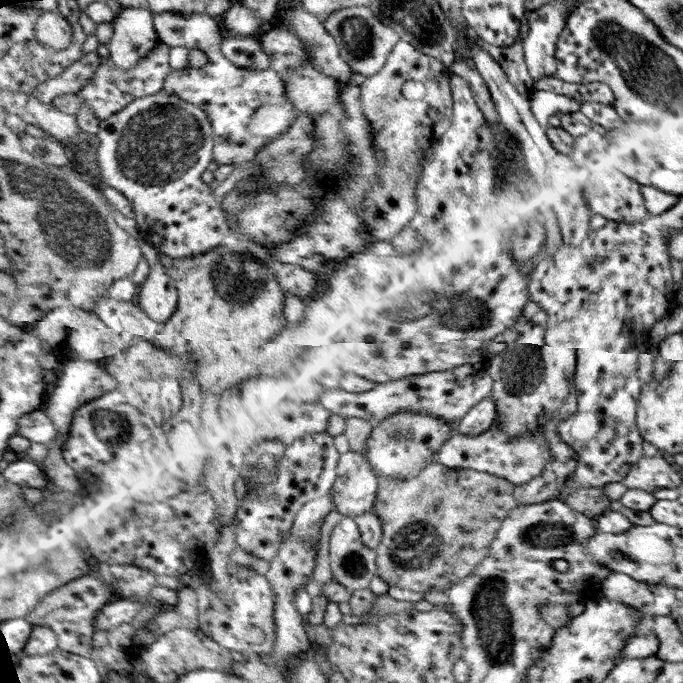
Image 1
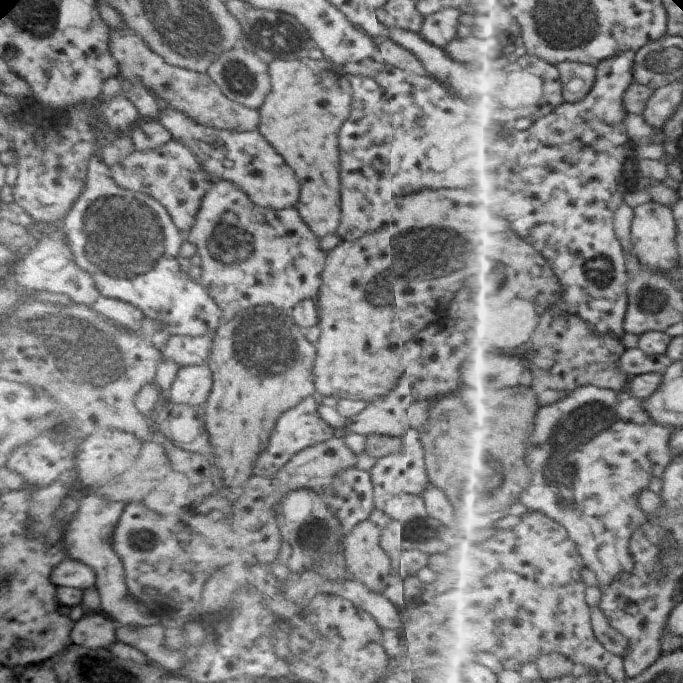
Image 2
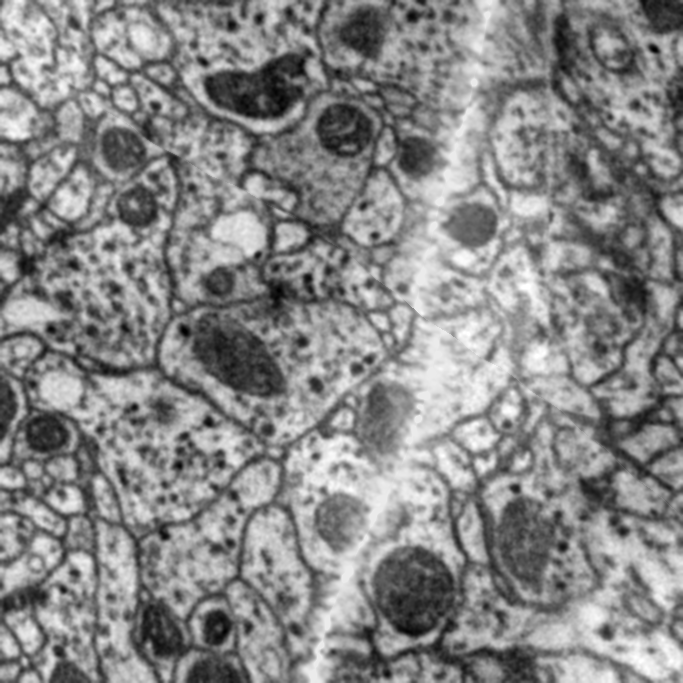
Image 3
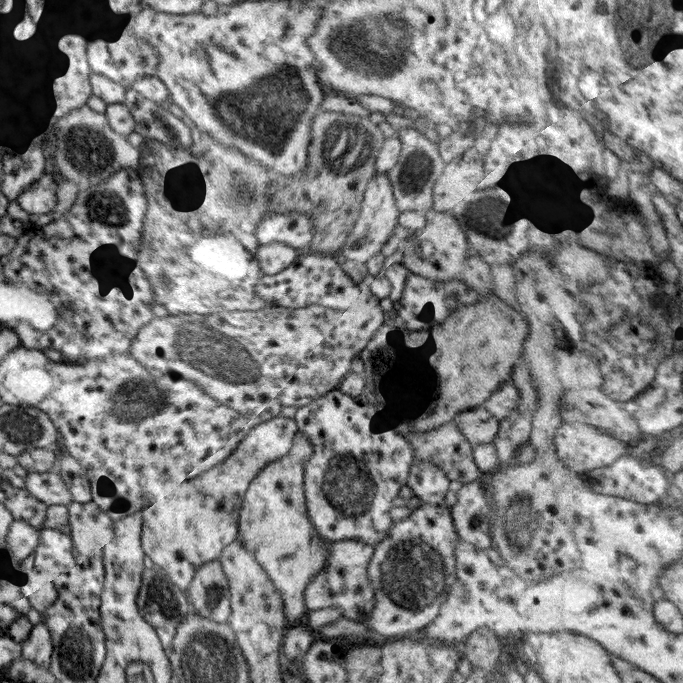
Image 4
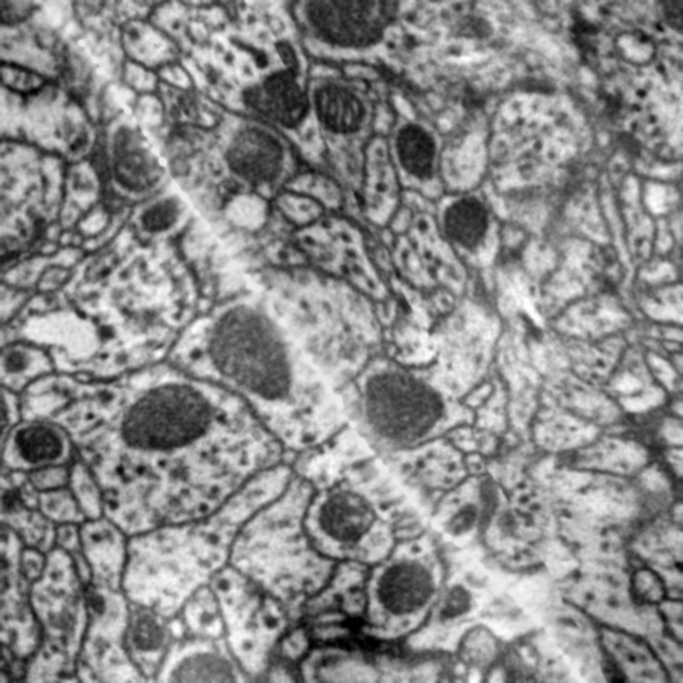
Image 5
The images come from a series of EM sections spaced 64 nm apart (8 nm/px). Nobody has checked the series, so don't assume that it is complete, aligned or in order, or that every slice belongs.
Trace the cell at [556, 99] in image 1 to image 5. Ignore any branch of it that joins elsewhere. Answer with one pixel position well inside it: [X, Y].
[58, 506]

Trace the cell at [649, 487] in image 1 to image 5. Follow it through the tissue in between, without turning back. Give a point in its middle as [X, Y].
[139, 160]

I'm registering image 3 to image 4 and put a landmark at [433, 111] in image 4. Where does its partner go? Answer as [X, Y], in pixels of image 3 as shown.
[427, 98]

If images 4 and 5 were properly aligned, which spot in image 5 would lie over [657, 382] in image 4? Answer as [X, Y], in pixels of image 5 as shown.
[622, 362]

